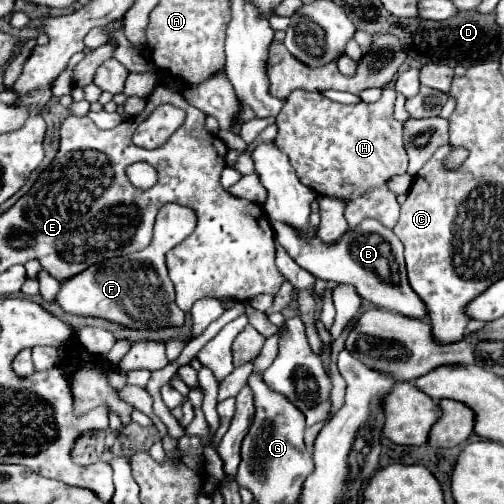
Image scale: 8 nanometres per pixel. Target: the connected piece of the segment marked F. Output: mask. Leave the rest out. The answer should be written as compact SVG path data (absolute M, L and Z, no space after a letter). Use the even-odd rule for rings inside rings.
M165 204L157 214L153 240L149 248L137 254L111 258L107 260L107 266L95 264L79 272L79 276L67 278L67 282L61 282L61 290L57 294L59 306L71 314L99 316L129 328L181 326L185 314L175 304L175 290L173 282L167 276L165 254L181 240L185 240L187 234L193 232L195 224L197 218L191 212L191 208L185 208L181 204Z

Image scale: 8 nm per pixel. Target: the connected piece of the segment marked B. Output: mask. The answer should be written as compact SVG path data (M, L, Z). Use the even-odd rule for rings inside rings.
M365 218L357 228L347 232L335 246L323 244L319 238L305 242L299 234L281 222L273 222L273 232L277 244L285 248L285 252L315 278L331 280L337 284L353 284L361 298L375 304L377 308L409 316L409 318L427 318L427 308L409 286L405 260L403 260L403 244L399 238L385 226L381 226L373 218Z

